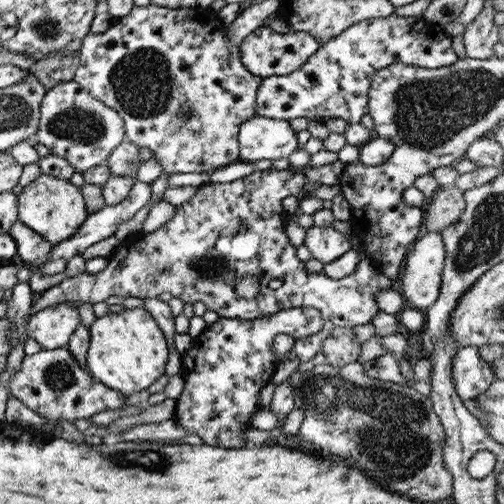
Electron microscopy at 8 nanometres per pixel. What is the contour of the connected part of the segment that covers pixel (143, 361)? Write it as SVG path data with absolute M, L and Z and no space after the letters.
M123 309L119 313L107 313L97 317L88 328L89 342L86 352L86 370L97 382L116 390L124 396L133 392L146 389L164 373L163 366L167 362L167 354L170 342L164 339L162 330L159 330L154 318L143 309Z

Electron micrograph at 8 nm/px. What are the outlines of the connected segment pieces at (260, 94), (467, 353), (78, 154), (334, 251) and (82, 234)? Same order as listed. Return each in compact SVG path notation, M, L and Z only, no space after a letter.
M422 15L373 18L354 23L341 34L320 45L297 70L285 76L263 78L255 94L255 115L289 121L291 118L324 121L341 118L358 123L367 112L371 77L394 64L437 69L458 62L451 50L451 37L442 26L429 24Z
M477 346L457 349L450 360L450 371L455 394L461 400L473 400L497 380L491 365L479 356Z
M73 80L57 84L44 93L32 141L39 142L52 154L63 158L74 172L81 174L105 162L111 150L123 139L123 121L117 112L92 98Z
M331 226L309 227L302 245L310 252L311 259L323 264L333 262L350 249L347 236L335 231Z
M136 180L123 200L117 204L104 204L101 210L87 215L73 236L51 244L47 260L69 260L75 254L81 255L88 246L113 235L117 224L127 221L141 206L147 204L151 196L149 184Z

